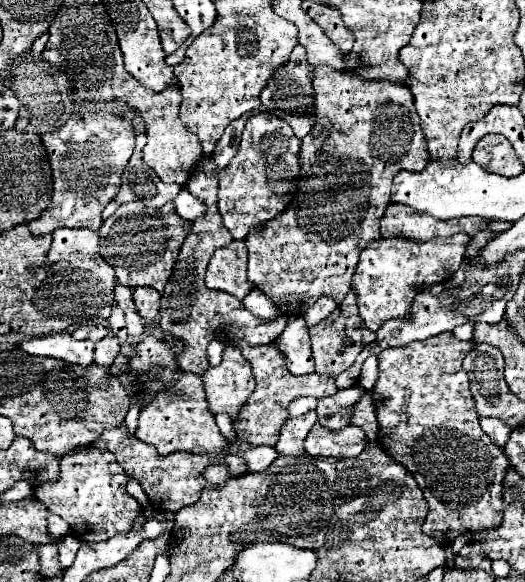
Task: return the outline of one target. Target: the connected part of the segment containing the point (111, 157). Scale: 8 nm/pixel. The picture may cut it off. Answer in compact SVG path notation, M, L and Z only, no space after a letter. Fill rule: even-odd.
M73 111L61 127L53 129L49 133L43 133L41 141L43 141L43 147L47 151L47 157L49 157L49 163L53 169L53 193L51 193L51 205L45 211L41 211L41 215L37 219L27 223L29 231L33 235L43 235L43 233L51 233L59 227L99 229L99 225L103 221L101 211L119 191L123 169L135 147L135 131L133 131L131 119L125 119L125 117L113 115L113 113L77 113L77 111Z

